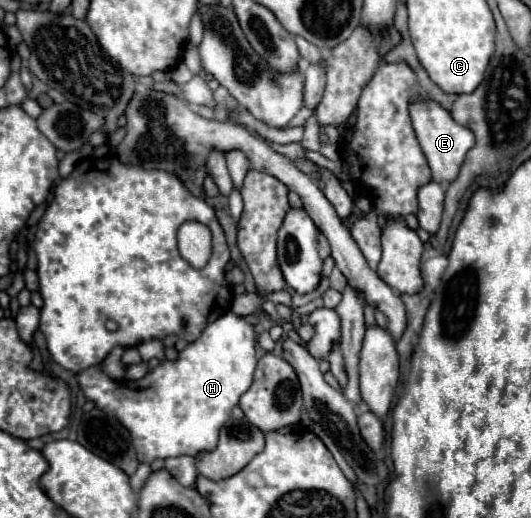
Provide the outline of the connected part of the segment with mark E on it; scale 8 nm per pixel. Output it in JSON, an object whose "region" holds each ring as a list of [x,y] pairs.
{"region":[[[424,101],[424,103],[412,103],[410,115],[414,123],[416,137],[420,141],[420,147],[428,159],[428,165],[432,169],[432,181],[436,183],[452,183],[464,163],[466,153],[474,147],[474,133],[466,127],[460,127],[452,115],[442,109],[436,101]]]}

